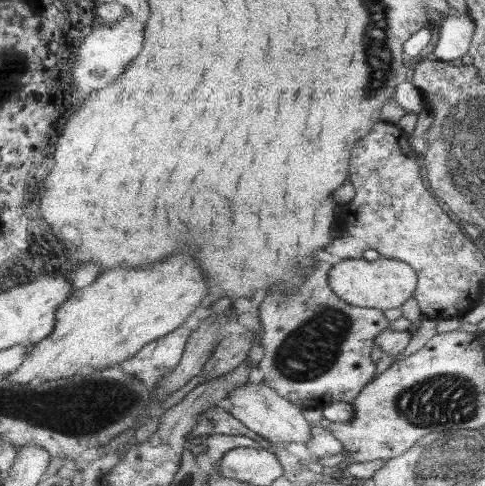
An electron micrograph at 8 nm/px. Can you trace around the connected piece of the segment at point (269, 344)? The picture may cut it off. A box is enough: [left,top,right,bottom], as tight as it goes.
[254,262,388,410]

